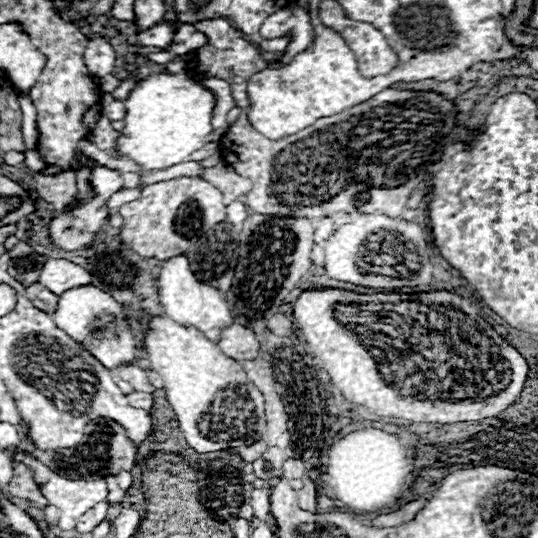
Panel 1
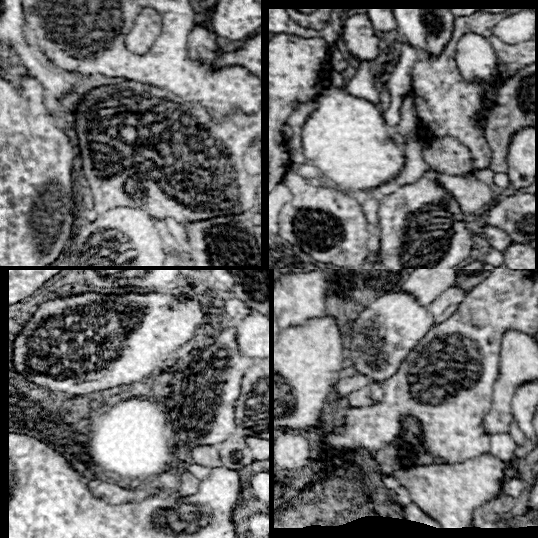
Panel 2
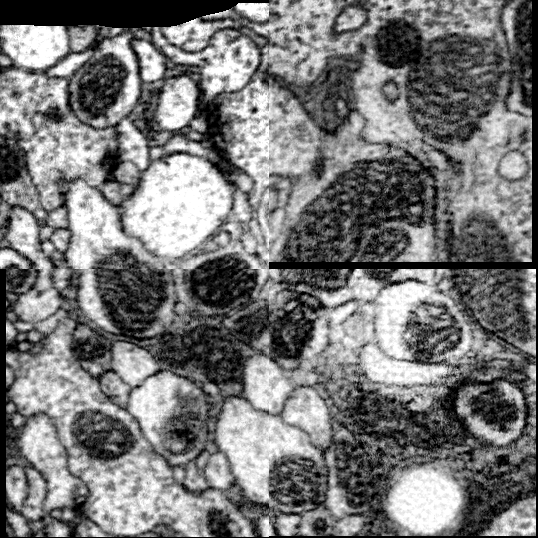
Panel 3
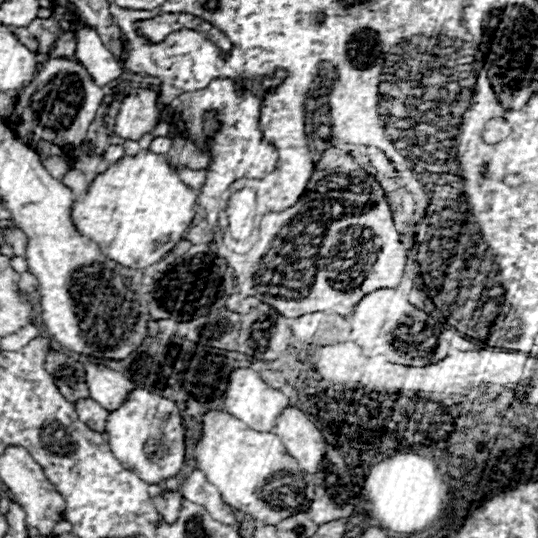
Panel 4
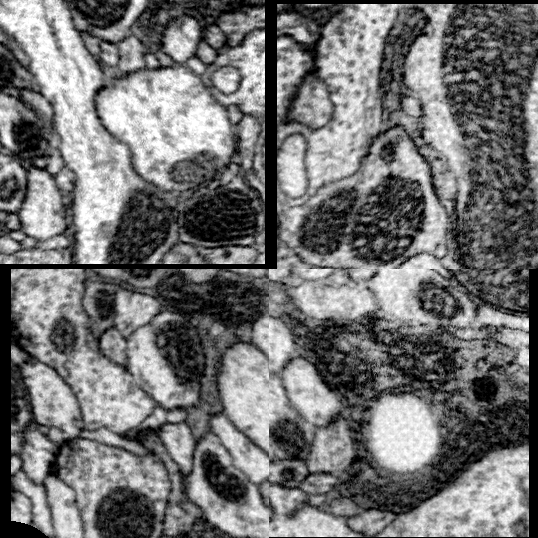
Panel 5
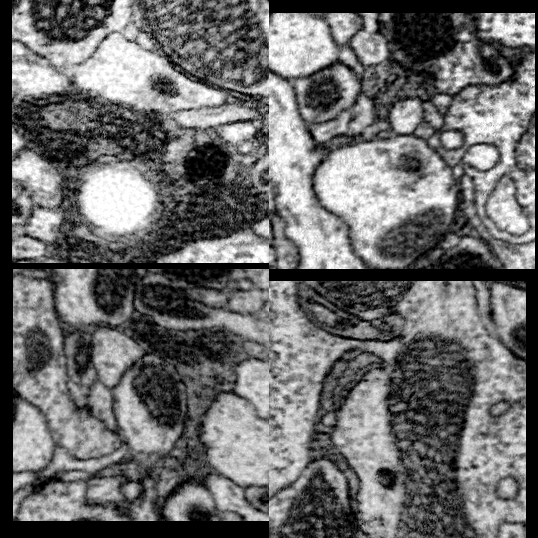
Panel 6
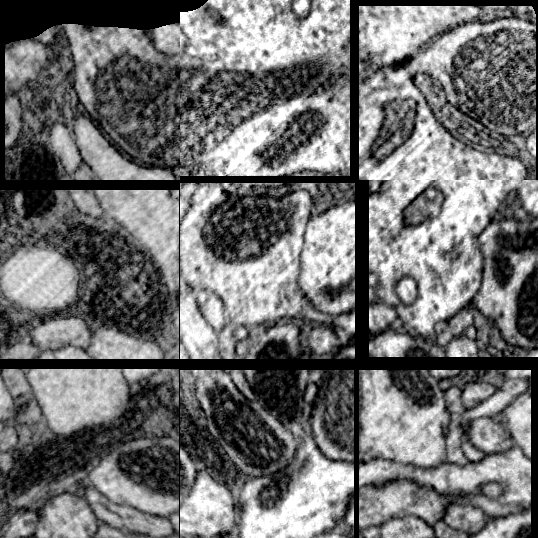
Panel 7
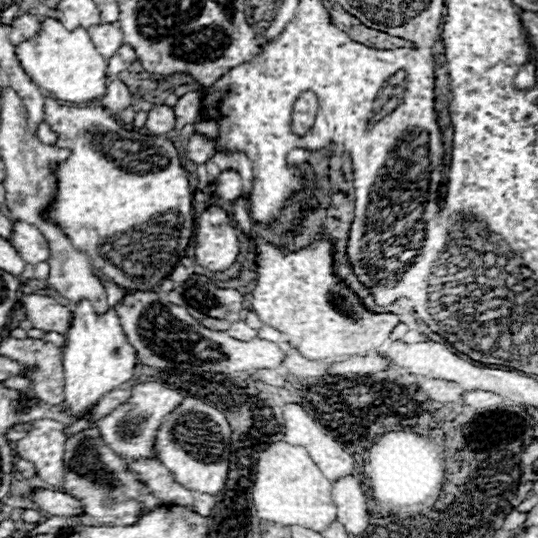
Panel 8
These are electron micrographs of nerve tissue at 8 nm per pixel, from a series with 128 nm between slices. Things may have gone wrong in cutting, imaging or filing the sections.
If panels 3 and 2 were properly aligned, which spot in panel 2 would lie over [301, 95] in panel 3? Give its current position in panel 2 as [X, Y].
[236, 38]

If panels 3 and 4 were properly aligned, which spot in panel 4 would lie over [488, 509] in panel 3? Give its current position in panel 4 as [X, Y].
[470, 503]

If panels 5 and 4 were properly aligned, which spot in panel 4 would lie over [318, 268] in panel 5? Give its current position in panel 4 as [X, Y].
[284, 320]

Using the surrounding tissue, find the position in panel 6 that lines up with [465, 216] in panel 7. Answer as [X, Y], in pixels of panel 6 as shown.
[521, 86]

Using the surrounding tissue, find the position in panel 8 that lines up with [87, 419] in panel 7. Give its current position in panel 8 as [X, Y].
[258, 475]

